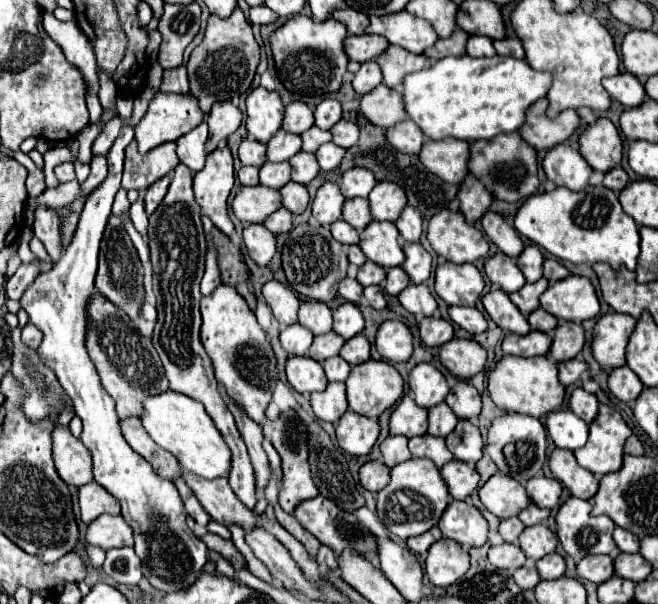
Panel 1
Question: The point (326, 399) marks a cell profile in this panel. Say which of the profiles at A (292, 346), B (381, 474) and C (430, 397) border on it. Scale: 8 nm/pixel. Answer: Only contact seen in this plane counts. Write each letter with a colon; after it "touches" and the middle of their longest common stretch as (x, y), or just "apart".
A: apart
B: apart
C: apart

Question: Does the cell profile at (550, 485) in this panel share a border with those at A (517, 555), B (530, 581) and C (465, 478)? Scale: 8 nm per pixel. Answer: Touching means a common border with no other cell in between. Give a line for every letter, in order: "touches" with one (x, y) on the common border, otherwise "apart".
A: apart
B: apart
C: apart

